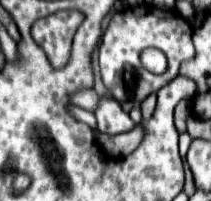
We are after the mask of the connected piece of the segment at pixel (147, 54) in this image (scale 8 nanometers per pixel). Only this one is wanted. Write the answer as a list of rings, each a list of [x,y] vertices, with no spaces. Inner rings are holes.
[[[156,48],[144,50],[140,58],[142,58],[142,66],[154,74],[162,74],[168,68],[168,62],[166,62],[164,52],[160,52]]]

